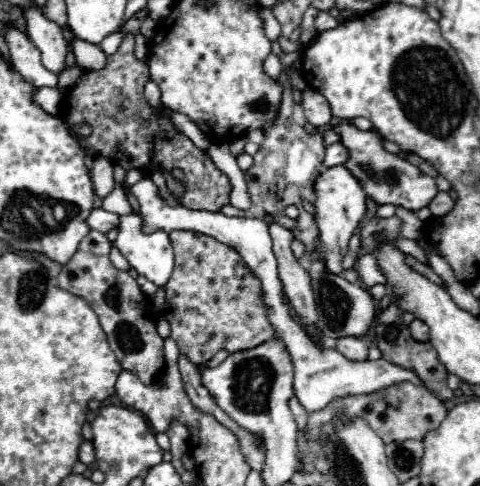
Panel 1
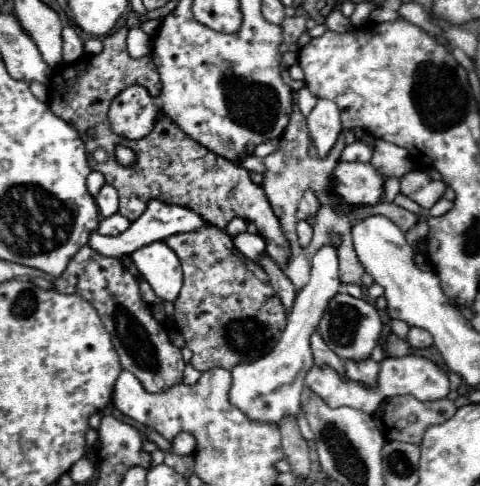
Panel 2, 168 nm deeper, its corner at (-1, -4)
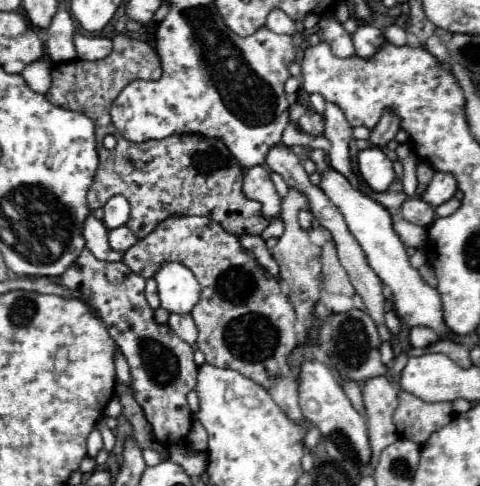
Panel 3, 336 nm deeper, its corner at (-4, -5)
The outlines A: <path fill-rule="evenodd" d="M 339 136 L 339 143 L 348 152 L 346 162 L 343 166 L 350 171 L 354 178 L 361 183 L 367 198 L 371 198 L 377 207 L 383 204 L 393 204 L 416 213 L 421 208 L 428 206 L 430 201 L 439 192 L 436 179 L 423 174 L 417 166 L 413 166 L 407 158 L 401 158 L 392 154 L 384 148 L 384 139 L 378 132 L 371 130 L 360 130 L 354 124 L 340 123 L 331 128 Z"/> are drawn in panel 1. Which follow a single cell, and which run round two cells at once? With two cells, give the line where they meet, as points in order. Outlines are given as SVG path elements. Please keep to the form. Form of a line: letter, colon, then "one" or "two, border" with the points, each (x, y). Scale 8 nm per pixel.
A: one

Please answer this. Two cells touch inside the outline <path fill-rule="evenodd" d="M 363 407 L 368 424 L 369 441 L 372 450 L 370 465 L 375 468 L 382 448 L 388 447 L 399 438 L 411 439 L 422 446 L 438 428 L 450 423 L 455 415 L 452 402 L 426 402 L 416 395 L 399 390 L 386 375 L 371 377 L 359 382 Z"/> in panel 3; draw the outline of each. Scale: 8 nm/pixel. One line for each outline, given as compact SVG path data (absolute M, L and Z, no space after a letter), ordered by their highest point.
M386 375L362 380L359 385L365 407L369 441L373 448L370 465L375 468L382 448L399 439L393 422L393 413L398 407L399 386L391 383Z
M399 390L393 422L399 438L411 439L422 446L434 431L450 423L454 415L452 402L426 402Z

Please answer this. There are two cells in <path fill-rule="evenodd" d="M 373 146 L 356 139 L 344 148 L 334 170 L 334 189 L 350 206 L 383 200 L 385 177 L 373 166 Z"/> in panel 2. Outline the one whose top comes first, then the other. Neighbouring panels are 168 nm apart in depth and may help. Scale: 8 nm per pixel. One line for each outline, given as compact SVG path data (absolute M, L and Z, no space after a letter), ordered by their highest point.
M356 139L351 145L344 148L341 153L341 162L370 162L374 154L373 146Z
M341 162L334 170L334 189L350 206L383 200L385 177L370 162Z

